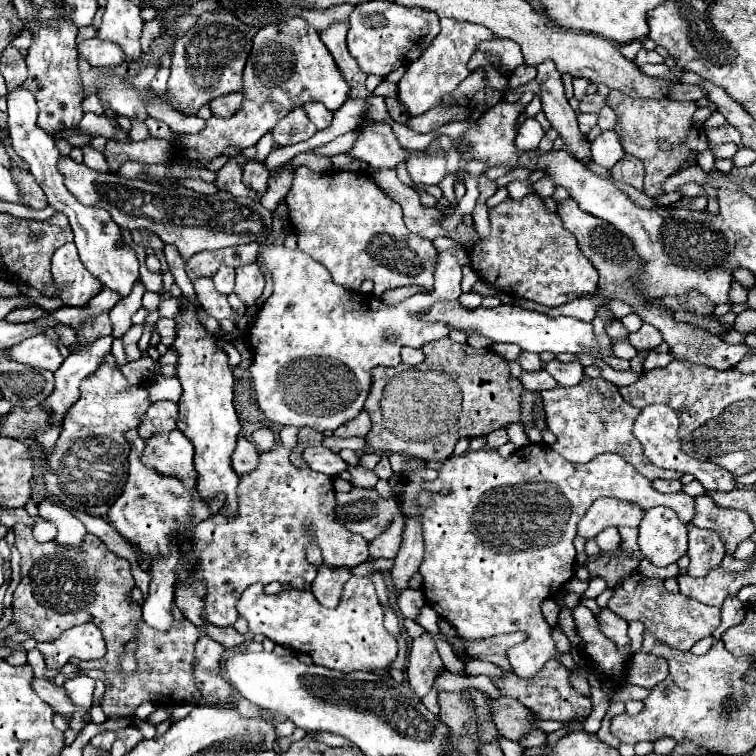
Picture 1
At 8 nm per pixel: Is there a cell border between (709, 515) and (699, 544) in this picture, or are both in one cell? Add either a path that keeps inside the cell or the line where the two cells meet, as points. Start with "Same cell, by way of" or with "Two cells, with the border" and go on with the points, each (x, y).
Two cells, with the border (692, 523), (698, 528), (710, 529), (719, 533), (725, 544), (727, 555)

